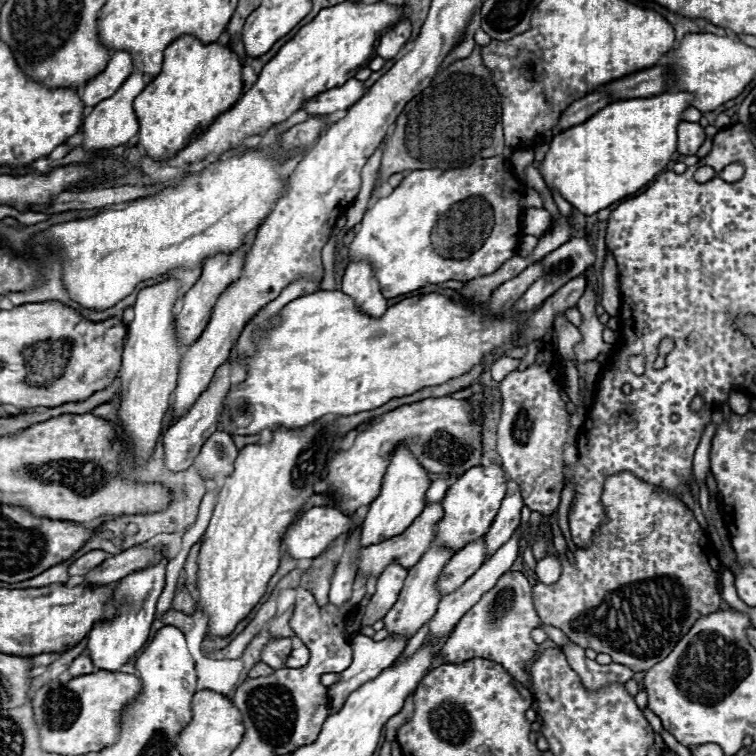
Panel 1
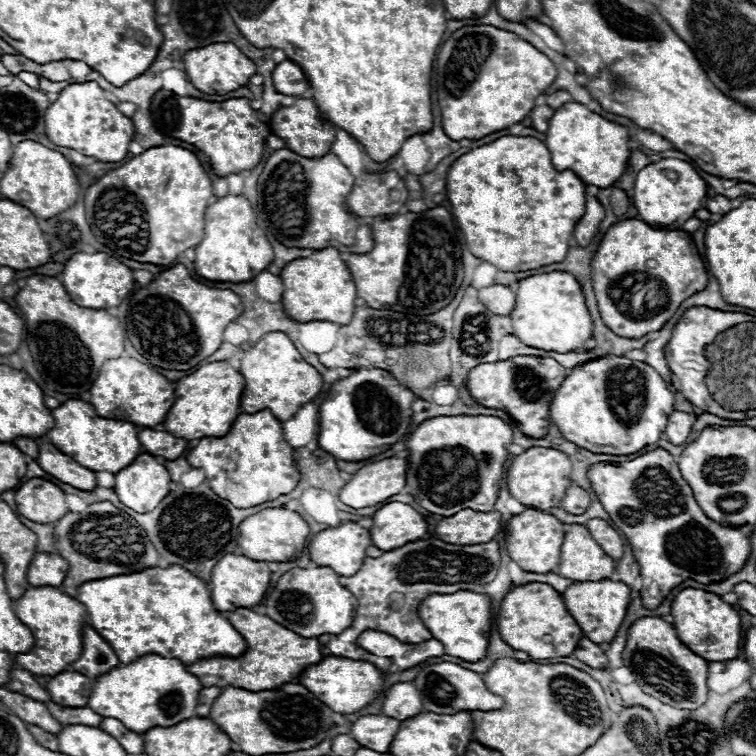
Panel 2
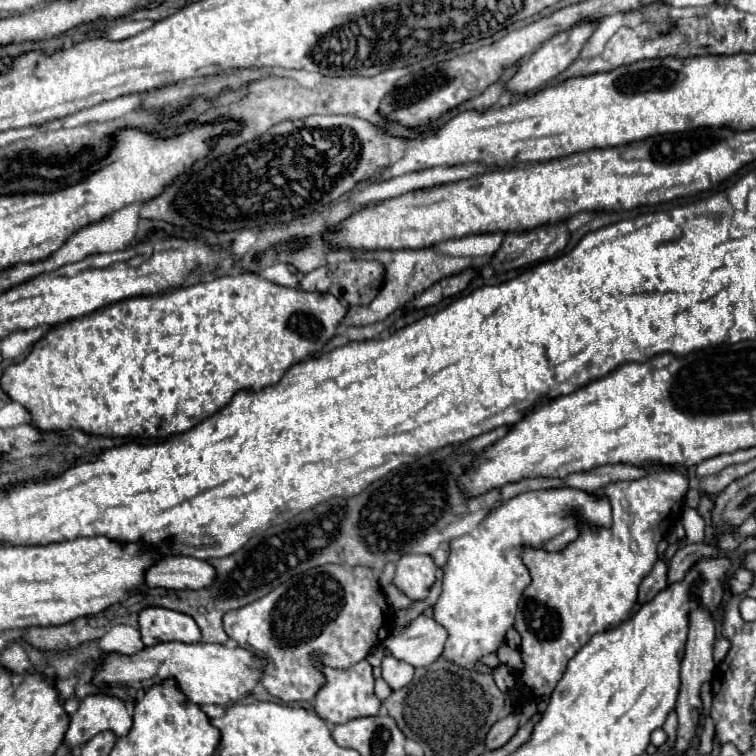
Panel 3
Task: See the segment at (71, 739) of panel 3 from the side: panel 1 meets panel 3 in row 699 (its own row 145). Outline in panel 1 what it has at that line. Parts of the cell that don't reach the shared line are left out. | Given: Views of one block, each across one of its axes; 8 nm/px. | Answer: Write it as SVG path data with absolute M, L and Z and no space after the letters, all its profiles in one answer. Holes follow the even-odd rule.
M134 70L110 100L102 100L102 104L94 106L92 114L84 118L84 134L86 134L84 148L86 150L110 150L114 146L126 144L138 132L138 118L132 108L132 102L144 88L146 88L144 74Z

